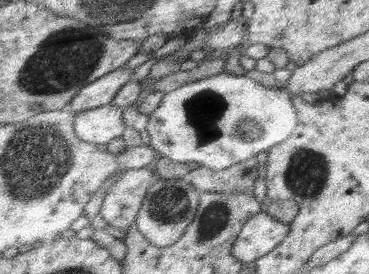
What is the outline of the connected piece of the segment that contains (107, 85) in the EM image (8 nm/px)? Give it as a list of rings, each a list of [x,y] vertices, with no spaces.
[[[120,66],[83,87],[70,101],[67,110],[75,113],[109,105],[124,83],[132,81],[134,69]]]

